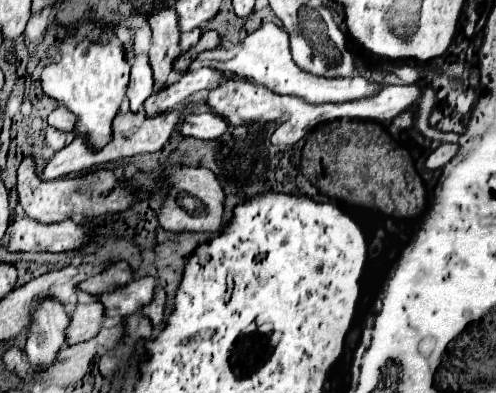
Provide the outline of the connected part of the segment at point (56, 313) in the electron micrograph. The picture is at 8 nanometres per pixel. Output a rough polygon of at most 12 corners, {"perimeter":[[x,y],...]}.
{"perimeter":[[44,298],[34,342],[24,348],[32,364],[54,364],[64,346],[68,314],[58,300]]}

